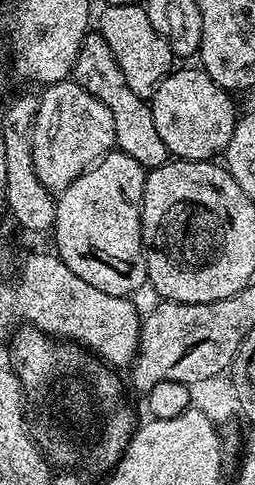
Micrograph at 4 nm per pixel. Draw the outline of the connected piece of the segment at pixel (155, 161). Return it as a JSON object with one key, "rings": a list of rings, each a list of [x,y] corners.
{"rings":[[[88,33],[83,47],[75,61],[73,81],[81,88],[85,88],[109,112],[113,112],[113,128],[115,129],[115,145],[122,154],[128,154],[144,168],[164,166],[169,161],[169,155],[165,148],[165,140],[157,133],[157,124],[153,124],[153,112],[150,105],[129,84],[125,84],[125,72],[121,72],[121,64],[117,64],[117,56],[109,52],[109,44],[99,33]]]}

